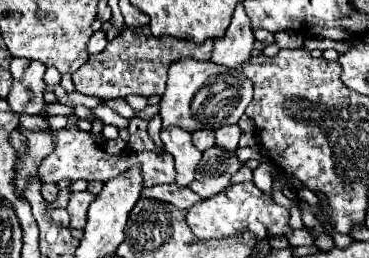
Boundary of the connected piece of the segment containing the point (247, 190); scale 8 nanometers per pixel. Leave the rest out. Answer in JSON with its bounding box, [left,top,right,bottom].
[187,182,293,238]

